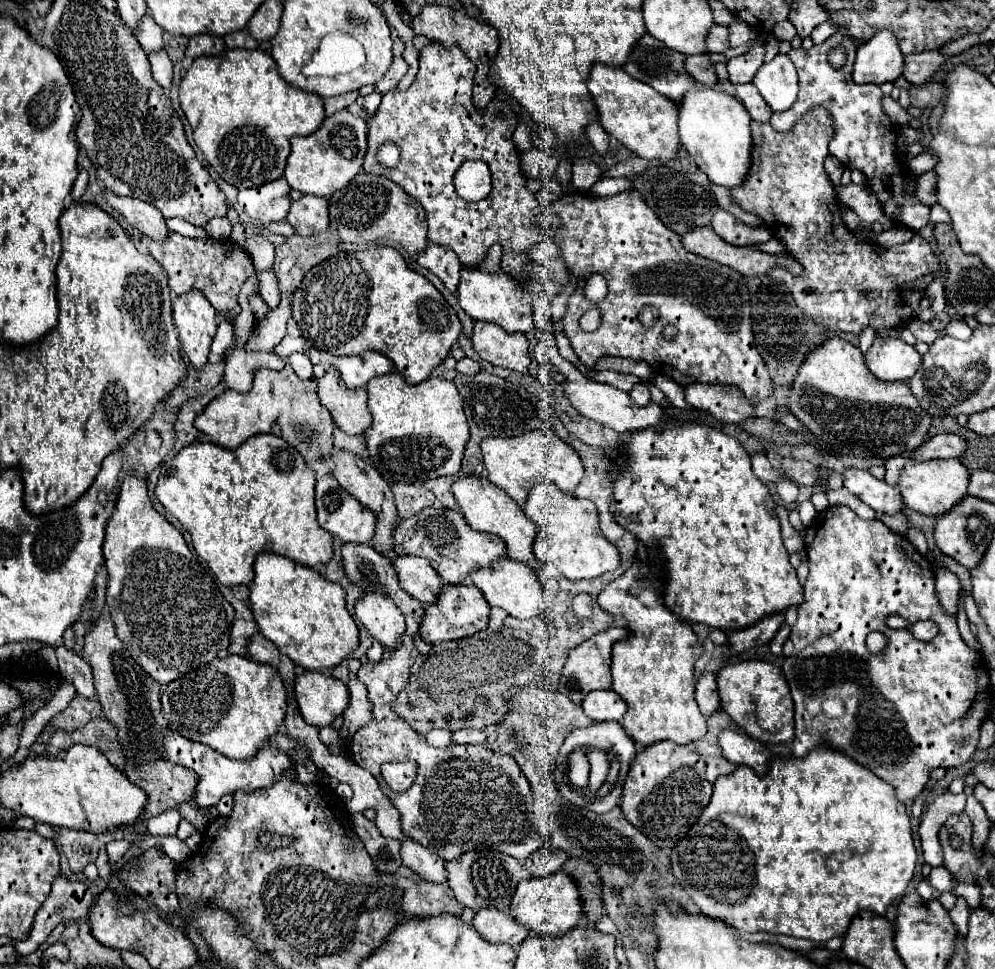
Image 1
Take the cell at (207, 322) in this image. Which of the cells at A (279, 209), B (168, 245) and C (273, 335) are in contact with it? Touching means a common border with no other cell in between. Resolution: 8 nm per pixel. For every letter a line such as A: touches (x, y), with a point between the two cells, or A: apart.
A: apart
B: touches (203, 296)
C: apart

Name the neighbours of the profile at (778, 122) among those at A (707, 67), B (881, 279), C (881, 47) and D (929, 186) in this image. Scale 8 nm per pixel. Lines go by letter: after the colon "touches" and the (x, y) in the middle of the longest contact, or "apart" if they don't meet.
A: apart
B: touches (792, 126)
C: touches (852, 71)
D: touches (920, 198)

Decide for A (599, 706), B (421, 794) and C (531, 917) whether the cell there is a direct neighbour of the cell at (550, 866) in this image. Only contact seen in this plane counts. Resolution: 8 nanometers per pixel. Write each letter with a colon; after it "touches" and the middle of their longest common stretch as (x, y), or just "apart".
A: apart
B: touches (533, 851)
C: touches (547, 874)

